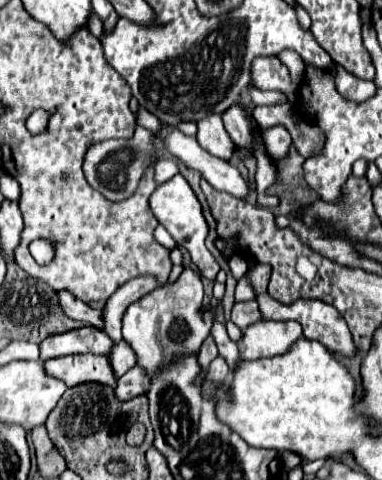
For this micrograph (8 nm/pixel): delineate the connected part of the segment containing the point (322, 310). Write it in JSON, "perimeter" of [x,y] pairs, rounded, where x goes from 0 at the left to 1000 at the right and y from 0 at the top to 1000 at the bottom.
{"perimeter":[[[681,615],[670,619],[675,635],[681,635],[681,648],[691,656],[691,665],[712,665],[712,669],[780,669],[796,685],[796,702],[801,706],[822,706],[822,710],[838,710],[859,731],[869,735],[890,735],[901,744],[927,744],[932,740],[932,723],[927,723],[927,710],[916,702],[916,690],[906,681],[906,669],[895,665],[895,656],[864,640],[859,631],[843,631],[843,627],[822,627],[822,623],[780,623],[759,635],[738,635],[728,627],[717,627],[707,615]]]}

